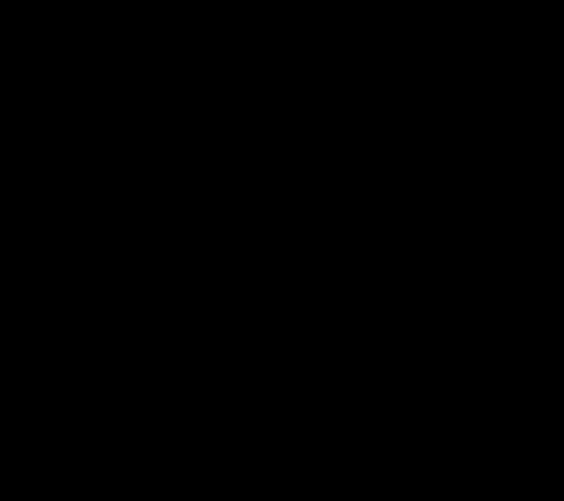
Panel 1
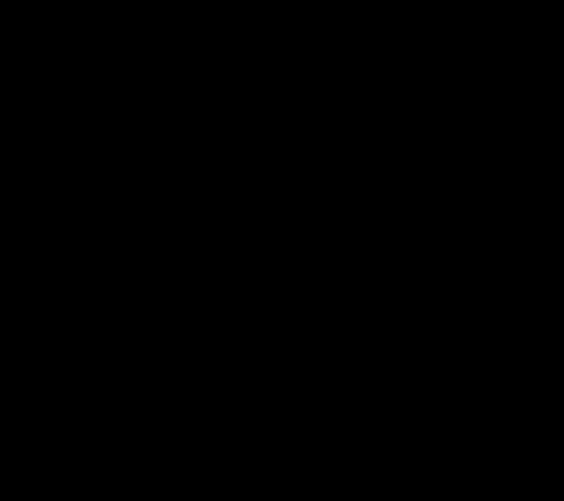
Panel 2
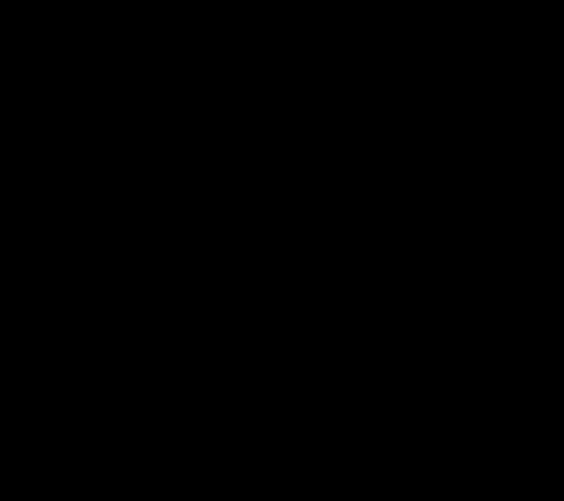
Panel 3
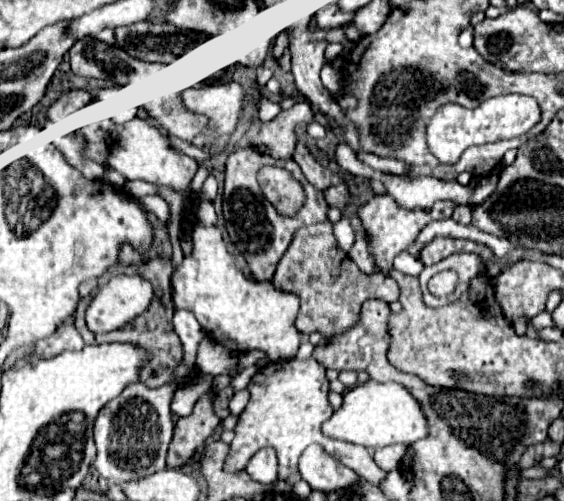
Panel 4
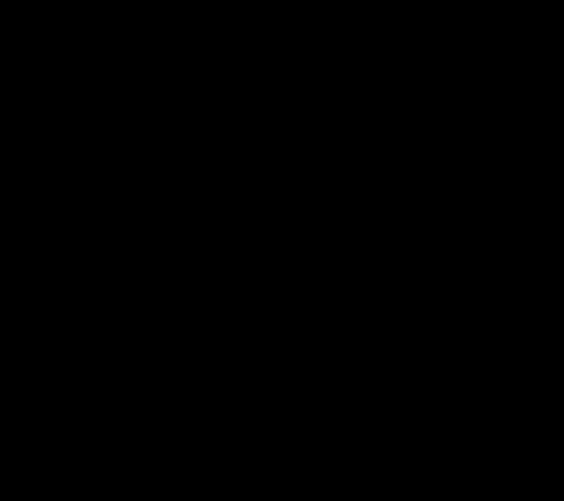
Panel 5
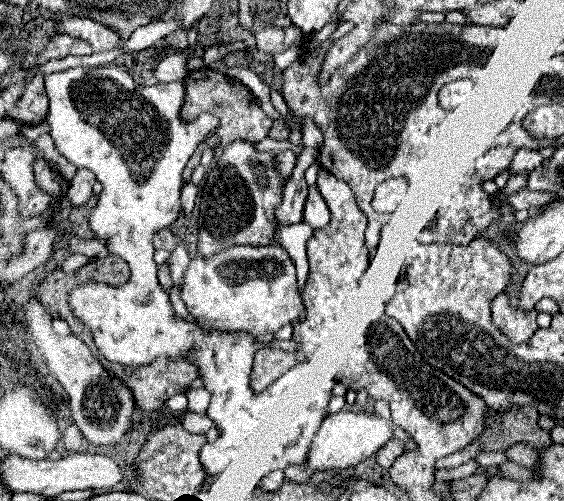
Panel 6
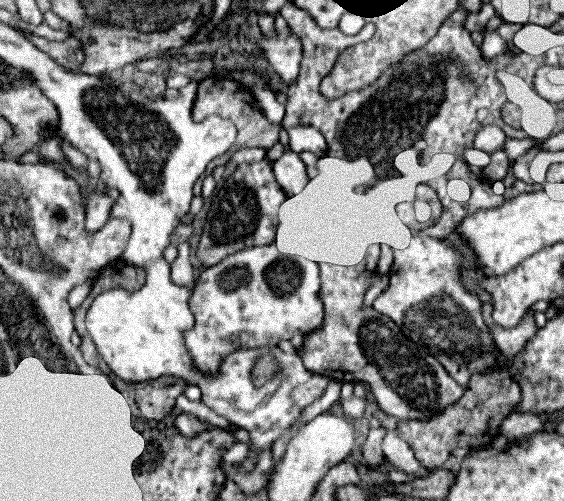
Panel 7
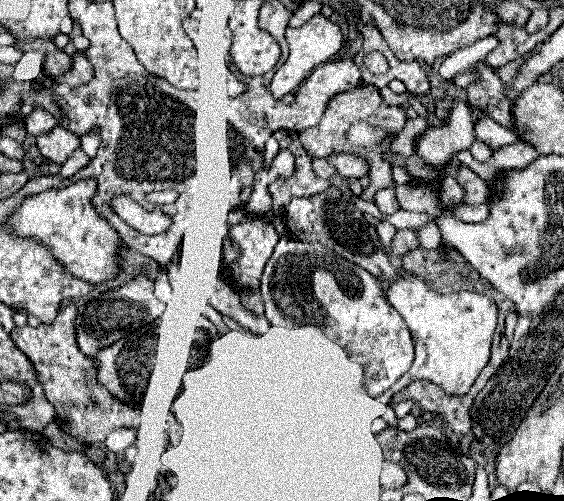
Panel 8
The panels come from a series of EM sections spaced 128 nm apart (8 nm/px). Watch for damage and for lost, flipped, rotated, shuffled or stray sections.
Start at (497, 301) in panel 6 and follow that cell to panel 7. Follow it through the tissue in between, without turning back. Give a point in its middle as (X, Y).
(511, 341)

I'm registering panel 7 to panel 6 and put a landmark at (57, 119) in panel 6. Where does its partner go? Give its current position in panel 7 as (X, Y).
(66, 125)

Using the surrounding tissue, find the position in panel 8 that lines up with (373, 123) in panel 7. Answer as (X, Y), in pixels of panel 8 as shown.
(177, 120)

